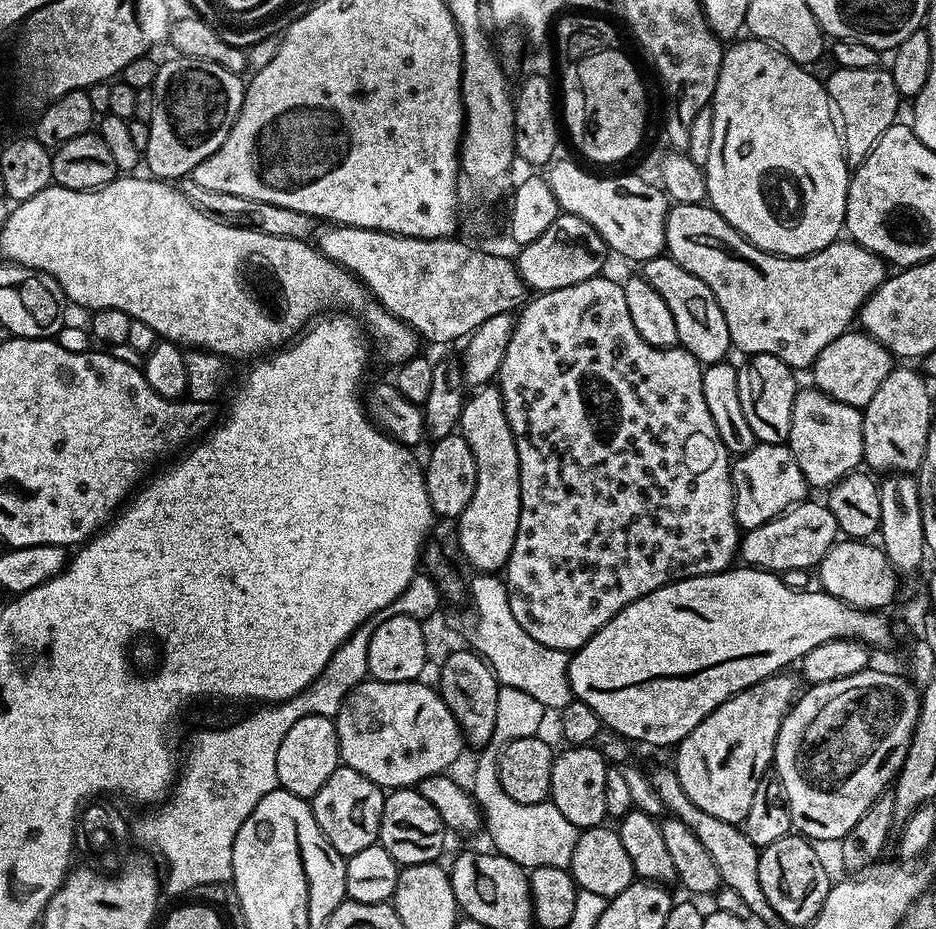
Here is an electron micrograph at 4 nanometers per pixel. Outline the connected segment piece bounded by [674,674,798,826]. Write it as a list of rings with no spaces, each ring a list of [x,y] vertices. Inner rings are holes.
[[[777,674],[769,680],[758,682],[726,702],[719,704],[686,738],[681,740],[676,752],[674,771],[690,801],[722,822],[743,825],[746,814],[750,814],[750,805],[754,803],[754,794],[758,786],[764,783],[776,759],[776,739],[784,715],[797,699],[796,680],[789,674]]]

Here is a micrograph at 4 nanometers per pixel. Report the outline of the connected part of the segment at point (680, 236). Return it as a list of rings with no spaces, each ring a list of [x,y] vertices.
[[[704,202],[698,204],[673,203],[669,207],[664,246],[667,255],[671,256],[674,262],[678,262],[678,266],[682,266],[682,270],[690,270],[690,274],[694,274],[694,278],[702,278],[702,282],[706,282],[706,286],[710,286],[710,294],[714,294],[718,306],[722,306],[722,318],[726,318],[726,326],[730,330],[730,338],[732,339],[732,348],[735,351],[738,350],[744,352],[743,354],[754,356],[770,354],[774,358],[786,362],[789,368],[793,370],[799,370],[799,368],[811,369],[812,365],[816,363],[818,354],[822,354],[822,350],[826,350],[826,346],[830,346],[830,342],[834,342],[834,338],[838,338],[843,332],[849,331],[853,327],[854,321],[860,315],[861,308],[864,307],[864,303],[879,290],[886,279],[884,261],[851,238],[835,240],[830,246],[826,246],[809,256],[775,256],[773,252],[763,252],[756,244],[750,243],[737,228],[730,226],[730,222],[726,222],[726,218],[722,218],[722,214],[718,214],[715,208]]]

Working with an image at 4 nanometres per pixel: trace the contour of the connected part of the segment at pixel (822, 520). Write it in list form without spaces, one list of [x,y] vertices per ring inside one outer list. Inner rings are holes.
[[[808,503],[796,504],[780,516],[775,516],[770,522],[747,529],[738,549],[739,559],[745,565],[764,568],[767,572],[777,574],[783,574],[786,570],[815,569],[821,558],[836,543],[840,527],[827,503]]]

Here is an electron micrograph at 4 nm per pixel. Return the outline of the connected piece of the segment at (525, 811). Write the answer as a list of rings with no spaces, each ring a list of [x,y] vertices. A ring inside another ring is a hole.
[[[501,686],[498,690],[498,706],[494,734],[490,742],[479,753],[476,760],[476,773],[470,783],[470,794],[482,809],[486,821],[486,832],[492,839],[491,847],[499,855],[510,858],[525,870],[538,867],[560,867],[567,869],[572,862],[576,849],[578,830],[562,815],[562,810],[550,802],[543,804],[519,804],[502,790],[500,785],[500,754],[507,744],[518,738],[537,735],[541,730],[540,723],[546,716],[546,709],[538,698],[526,694],[526,690],[514,690],[514,686]]]

